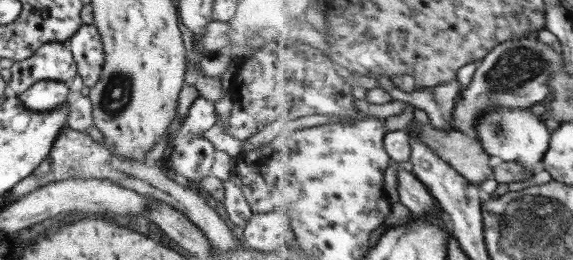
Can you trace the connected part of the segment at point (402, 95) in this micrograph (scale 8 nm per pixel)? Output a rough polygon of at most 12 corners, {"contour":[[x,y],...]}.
{"contour":[[387,77],[378,91],[429,116],[439,130],[453,130],[460,82],[406,93]]}

